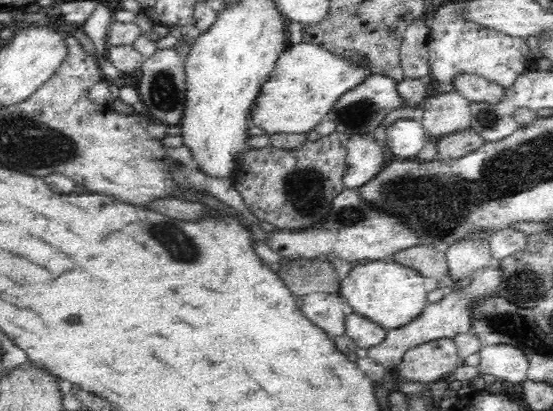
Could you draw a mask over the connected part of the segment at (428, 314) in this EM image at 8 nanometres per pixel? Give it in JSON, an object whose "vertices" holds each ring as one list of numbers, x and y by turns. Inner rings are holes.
{"vertices":[[497,265,493,267,485,267,481,277,473,279,471,285,465,289,465,291,459,291,459,293,451,293,447,297,443,297,437,305,429,305,423,309,423,313,413,319,409,325,401,327,401,329,391,329,387,339,383,341,383,345,377,345,375,349,369,351,369,359,381,363,385,369,395,369,401,361,403,361,403,355,409,351,409,349,415,349,417,345,425,345,425,343,431,343,431,341,439,341,439,339,453,339,457,337,459,333,467,333,469,331,469,313,467,313,467,303,471,301,471,297,479,295,479,293,487,293,487,291,497,291,497,285,499,285,499,269]]}

